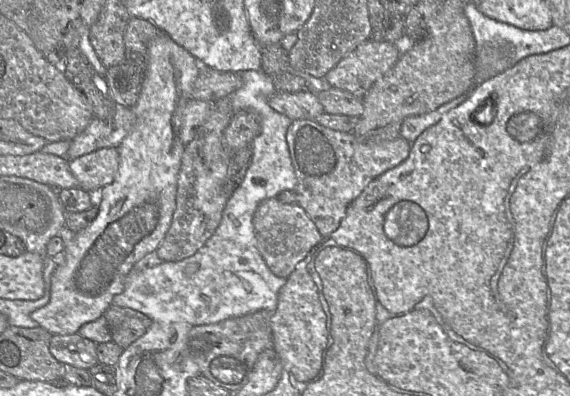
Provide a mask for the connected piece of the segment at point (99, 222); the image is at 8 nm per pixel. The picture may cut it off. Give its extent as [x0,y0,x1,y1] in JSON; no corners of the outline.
[31,31,203,335]

